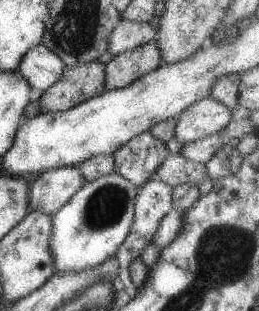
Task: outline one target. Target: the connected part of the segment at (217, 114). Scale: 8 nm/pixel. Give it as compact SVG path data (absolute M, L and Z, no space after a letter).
M203 98L177 116L175 137L183 145L225 130L234 114L213 98Z

